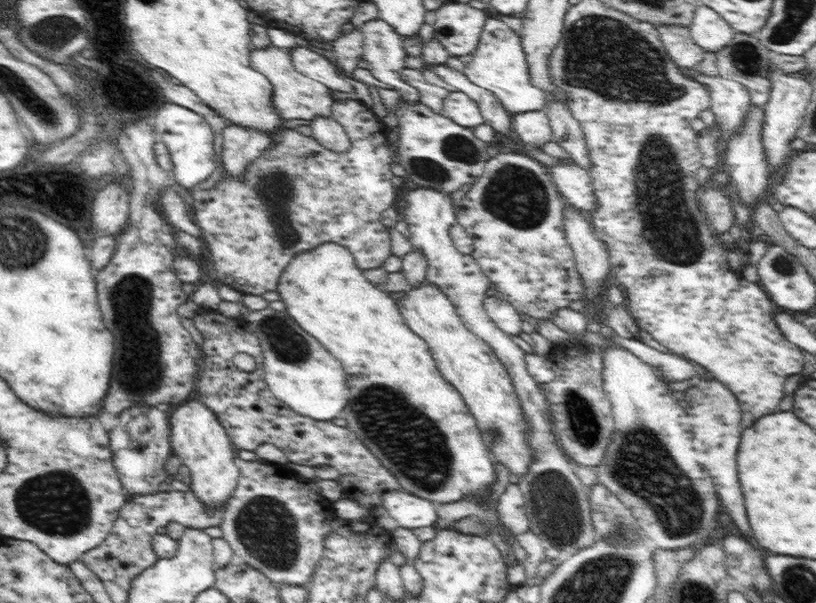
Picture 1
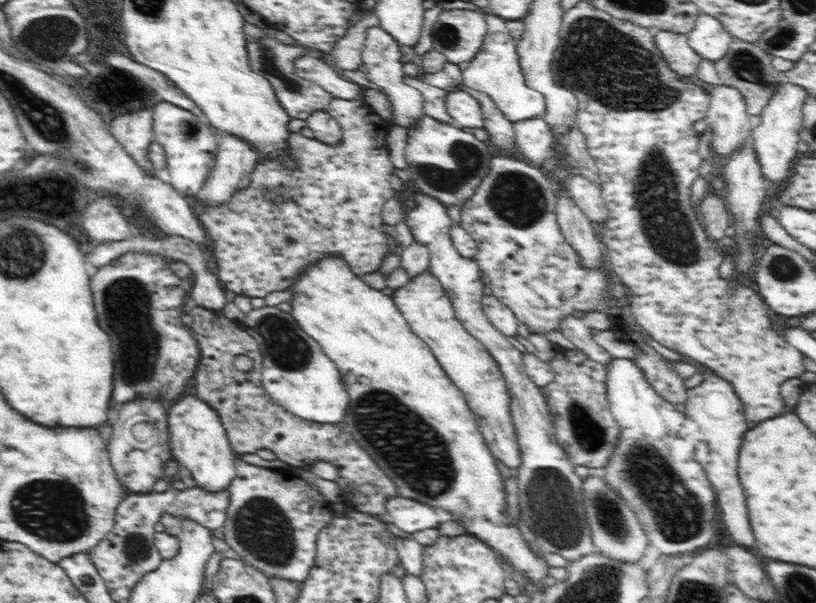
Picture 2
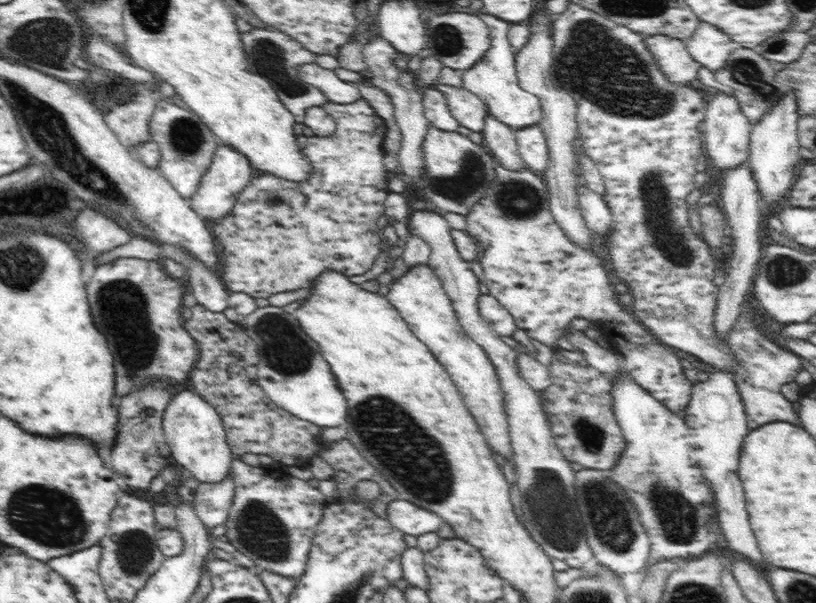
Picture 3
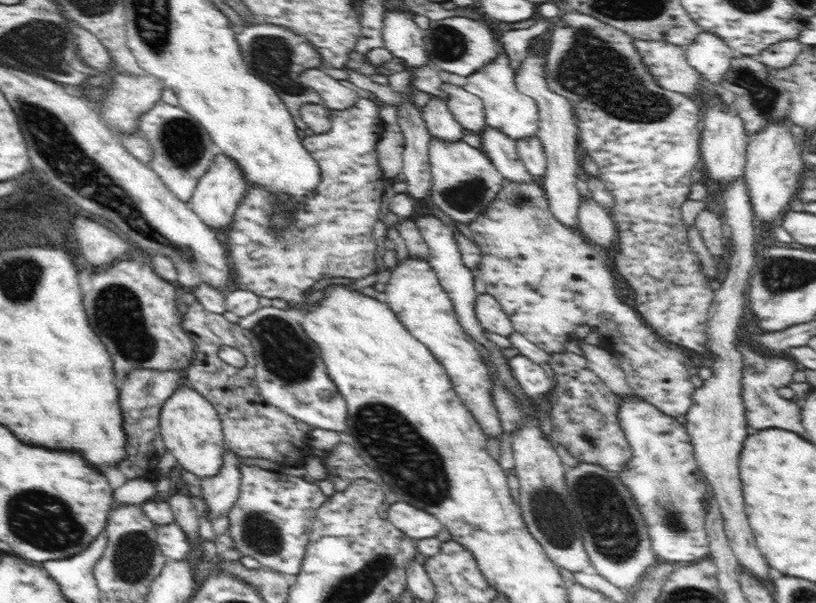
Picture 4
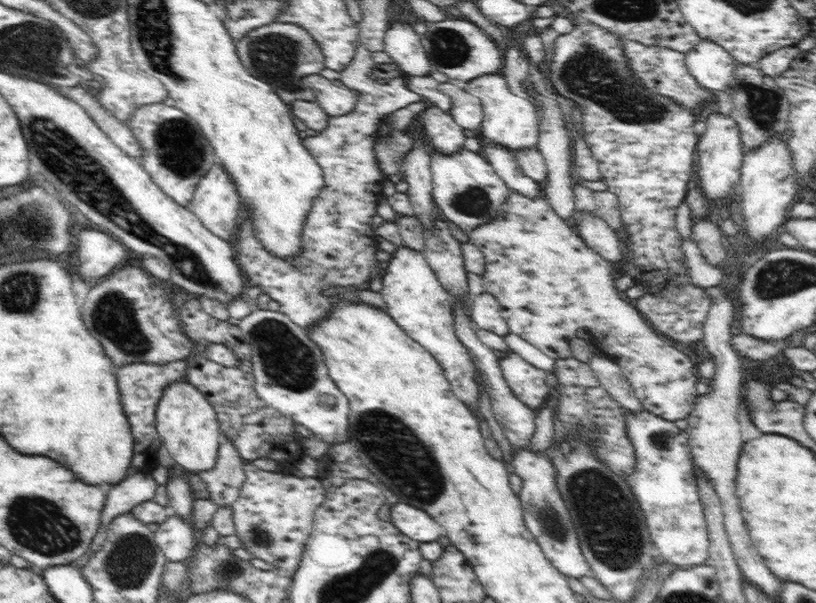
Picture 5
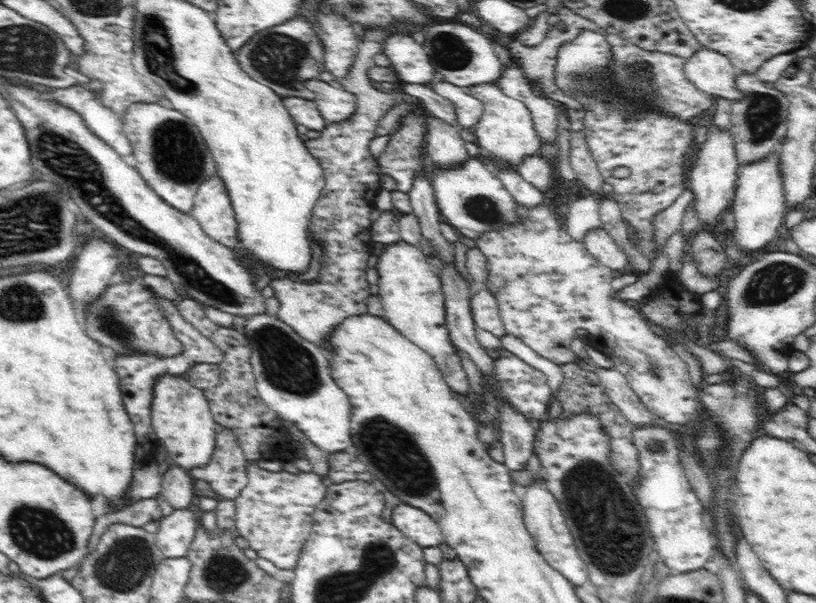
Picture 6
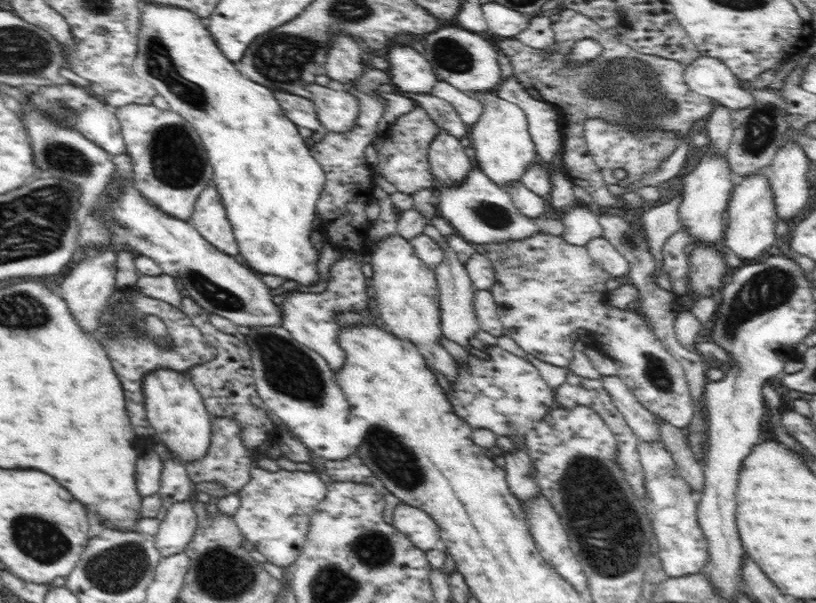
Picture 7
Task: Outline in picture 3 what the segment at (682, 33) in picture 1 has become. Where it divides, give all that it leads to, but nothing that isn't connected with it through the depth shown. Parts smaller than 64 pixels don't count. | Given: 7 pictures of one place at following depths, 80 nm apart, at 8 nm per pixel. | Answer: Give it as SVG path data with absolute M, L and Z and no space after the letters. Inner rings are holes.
M655 34L645 37L644 43L656 59L660 72L676 85L687 85L696 80L700 63L692 60L685 41L668 35Z

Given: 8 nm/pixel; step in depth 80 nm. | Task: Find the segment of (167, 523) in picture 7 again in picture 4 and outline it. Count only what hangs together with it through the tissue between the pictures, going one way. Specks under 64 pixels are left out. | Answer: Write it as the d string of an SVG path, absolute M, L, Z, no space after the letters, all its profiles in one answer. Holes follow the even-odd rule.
M178 523L156 526L156 542L168 560L179 561L190 556L192 545Z

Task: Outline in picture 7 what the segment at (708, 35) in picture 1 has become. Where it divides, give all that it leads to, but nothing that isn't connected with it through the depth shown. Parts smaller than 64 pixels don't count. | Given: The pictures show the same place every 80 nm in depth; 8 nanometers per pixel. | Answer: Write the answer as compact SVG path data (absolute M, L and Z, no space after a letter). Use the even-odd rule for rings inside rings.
M702 55L685 66L685 81L692 91L726 105L731 111L752 106L754 97L738 82L732 69L718 58Z

